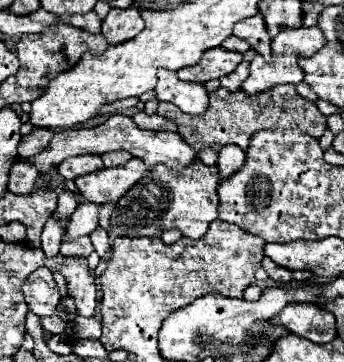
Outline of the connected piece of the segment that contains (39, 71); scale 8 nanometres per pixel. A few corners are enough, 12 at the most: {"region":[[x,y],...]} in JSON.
{"region":[[68,24],[20,38],[22,88],[44,90],[84,52],[102,54],[102,34]]}

